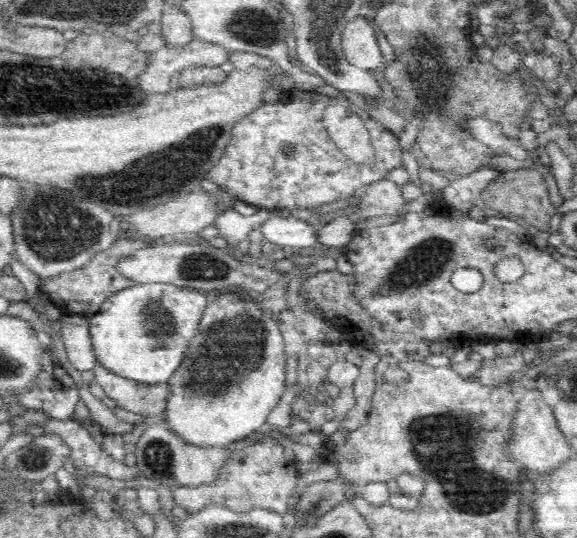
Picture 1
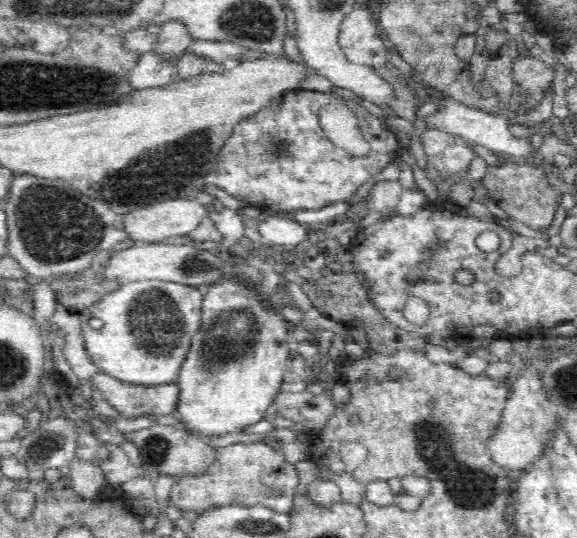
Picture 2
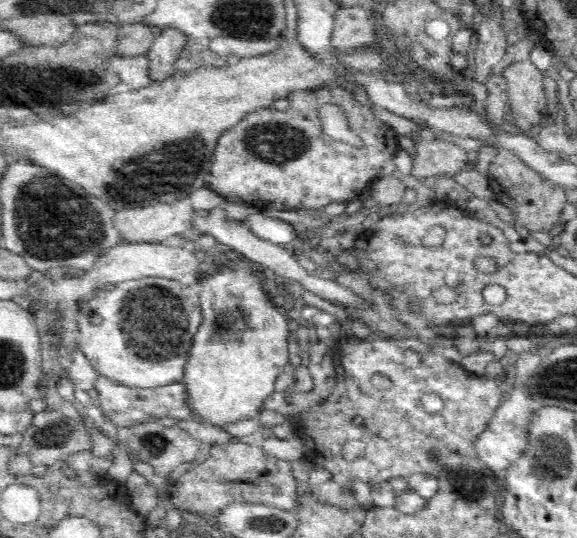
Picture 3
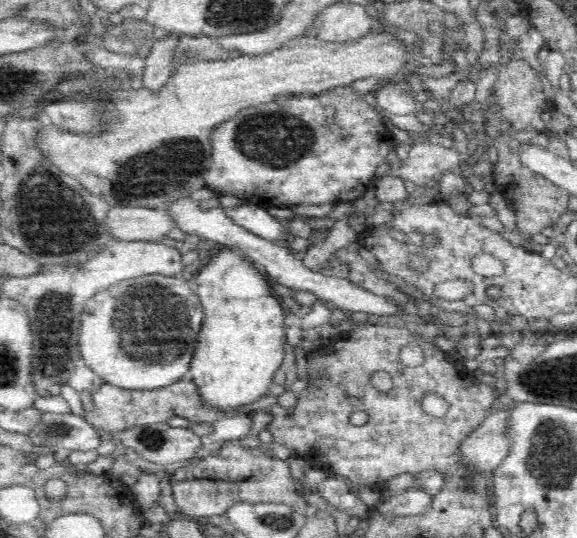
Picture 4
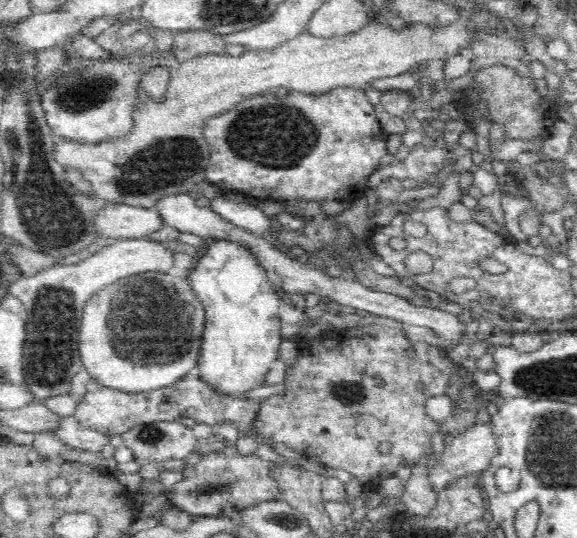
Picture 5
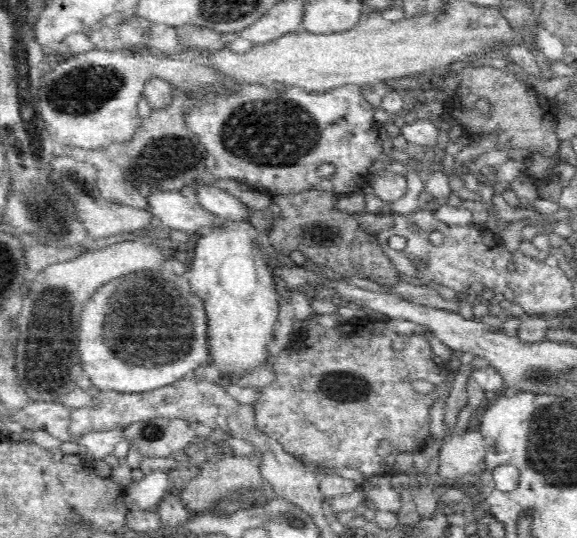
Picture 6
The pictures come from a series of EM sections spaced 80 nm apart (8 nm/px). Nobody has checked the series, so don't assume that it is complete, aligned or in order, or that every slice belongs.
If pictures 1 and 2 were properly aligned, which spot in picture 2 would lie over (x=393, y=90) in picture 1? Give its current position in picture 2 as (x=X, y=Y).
(x=393, y=90)

